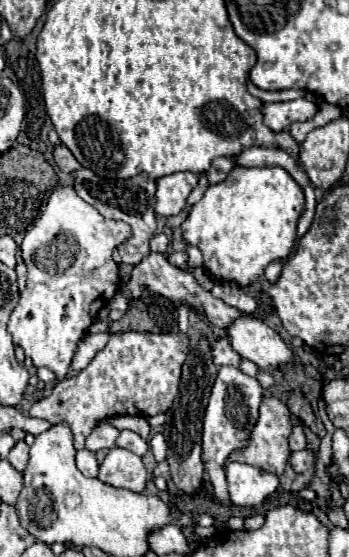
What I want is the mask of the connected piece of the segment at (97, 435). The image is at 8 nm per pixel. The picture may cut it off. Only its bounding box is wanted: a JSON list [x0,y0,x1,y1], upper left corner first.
[86,421,118,451]

